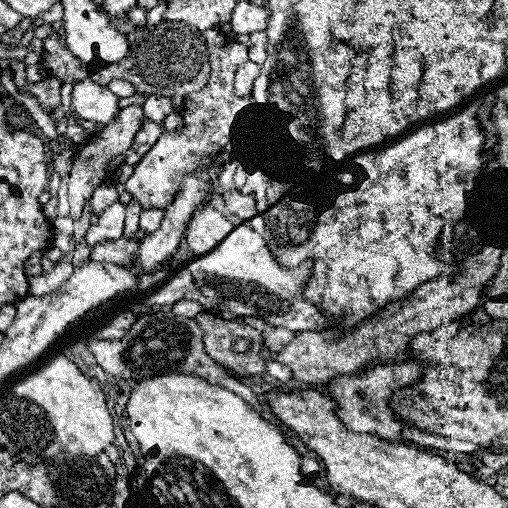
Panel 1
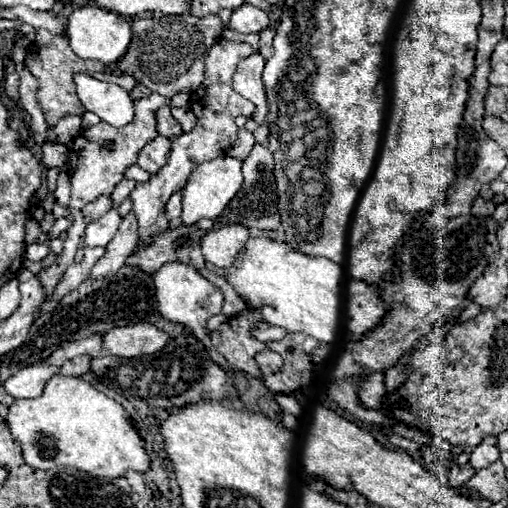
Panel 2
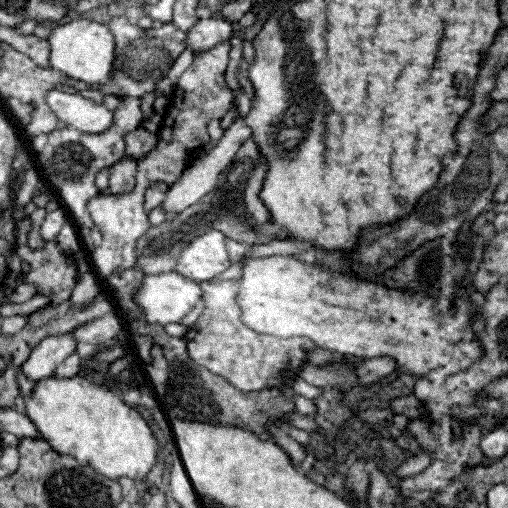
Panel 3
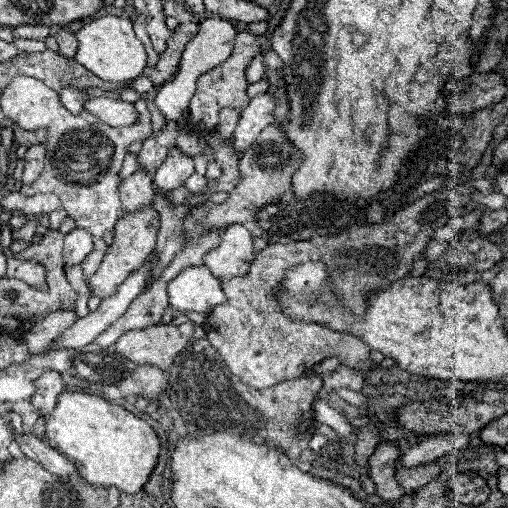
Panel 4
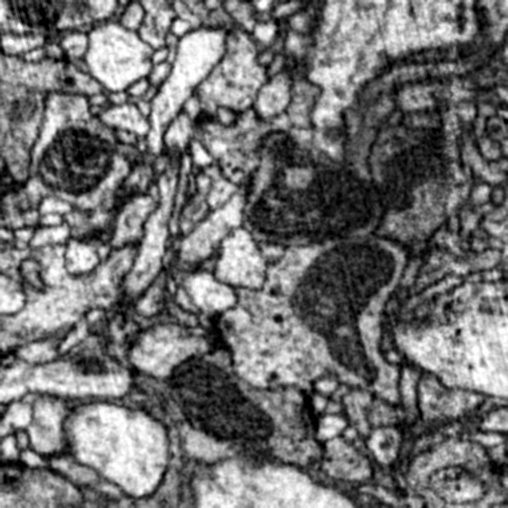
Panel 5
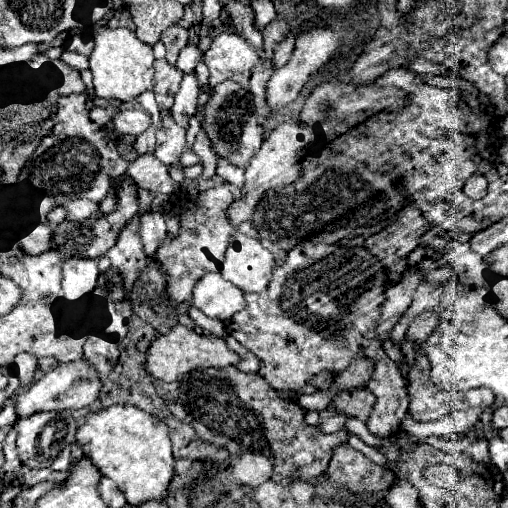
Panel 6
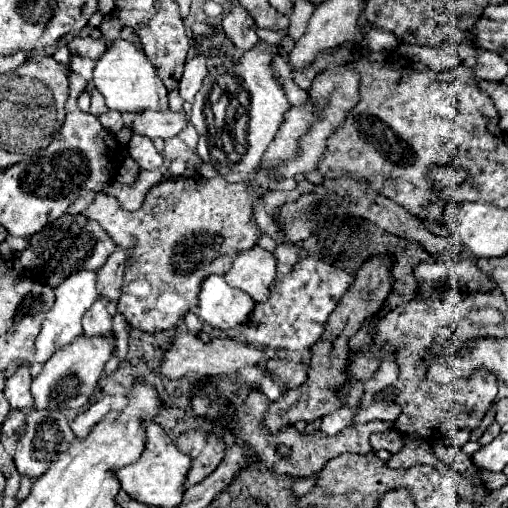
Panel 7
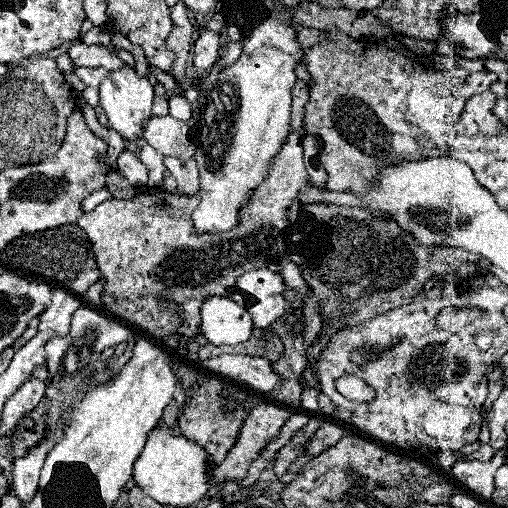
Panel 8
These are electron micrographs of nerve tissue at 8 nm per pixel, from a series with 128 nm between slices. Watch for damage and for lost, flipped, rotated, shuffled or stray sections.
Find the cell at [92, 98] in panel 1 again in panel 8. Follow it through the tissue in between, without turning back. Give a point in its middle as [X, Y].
[169, 136]

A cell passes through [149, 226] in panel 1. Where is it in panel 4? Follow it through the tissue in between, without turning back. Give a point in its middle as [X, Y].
[172, 175]

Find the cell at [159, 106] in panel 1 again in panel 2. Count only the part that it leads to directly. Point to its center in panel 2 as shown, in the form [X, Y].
[168, 126]

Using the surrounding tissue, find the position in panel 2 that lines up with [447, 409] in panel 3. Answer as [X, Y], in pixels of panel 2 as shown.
[439, 401]

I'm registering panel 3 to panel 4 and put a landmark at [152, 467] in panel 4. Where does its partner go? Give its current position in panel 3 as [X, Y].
[161, 462]

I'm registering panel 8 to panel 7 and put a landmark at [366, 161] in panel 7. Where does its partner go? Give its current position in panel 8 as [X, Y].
[364, 166]

